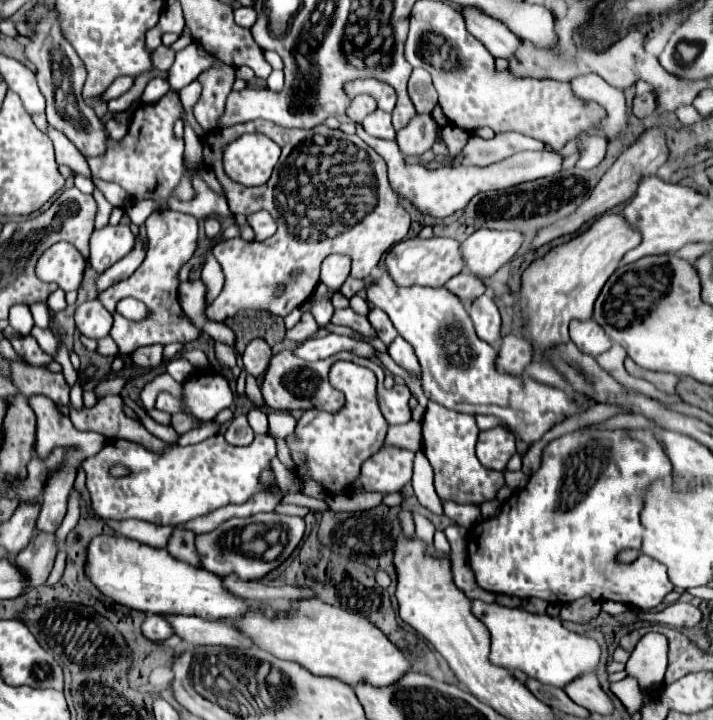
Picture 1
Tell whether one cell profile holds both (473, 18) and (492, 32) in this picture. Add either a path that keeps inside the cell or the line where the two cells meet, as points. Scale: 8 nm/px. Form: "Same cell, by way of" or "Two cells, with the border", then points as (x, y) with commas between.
Same cell, by way of (483, 24)

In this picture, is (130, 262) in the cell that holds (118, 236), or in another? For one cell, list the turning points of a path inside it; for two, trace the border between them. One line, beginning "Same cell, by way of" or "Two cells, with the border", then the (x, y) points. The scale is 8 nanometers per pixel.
Two cells, with the border (100, 274), (130, 253), (130, 250), (134, 247), (135, 237)

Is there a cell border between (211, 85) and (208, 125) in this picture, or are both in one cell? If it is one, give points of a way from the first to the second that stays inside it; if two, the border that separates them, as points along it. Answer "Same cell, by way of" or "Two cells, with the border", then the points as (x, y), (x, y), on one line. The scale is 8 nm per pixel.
Same cell, by way of (204, 118)

